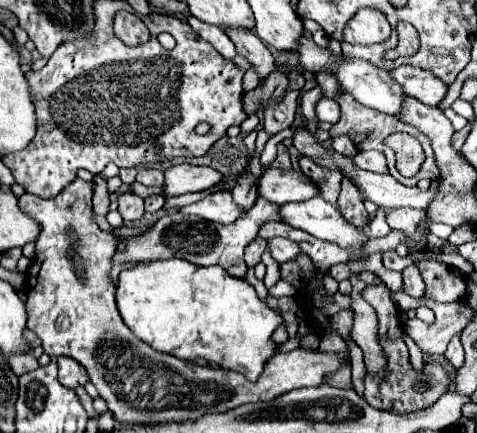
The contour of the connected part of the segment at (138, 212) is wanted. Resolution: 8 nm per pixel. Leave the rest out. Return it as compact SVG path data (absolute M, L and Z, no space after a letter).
M132 192L120 194L118 196L118 212L122 214L124 220L140 220L144 216L144 200Z

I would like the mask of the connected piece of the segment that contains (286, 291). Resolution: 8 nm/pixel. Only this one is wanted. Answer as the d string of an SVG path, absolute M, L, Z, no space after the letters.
M278 280L278 284L272 286L268 292L270 292L272 296L294 296L294 294L296 294L296 292L294 292L294 286L292 286L292 284L286 284L284 280Z

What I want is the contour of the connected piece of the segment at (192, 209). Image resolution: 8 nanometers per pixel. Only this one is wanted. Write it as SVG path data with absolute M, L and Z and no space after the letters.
M230 192L210 194L210 196L190 204L190 206L184 206L182 212L184 214L196 214L196 216L202 216L204 220L220 222L220 224L230 224L244 214L238 208L238 204L234 204L234 198Z

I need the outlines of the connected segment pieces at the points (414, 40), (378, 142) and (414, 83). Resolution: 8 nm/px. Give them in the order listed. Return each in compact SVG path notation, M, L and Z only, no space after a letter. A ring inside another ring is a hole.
M400 22L397 25L397 34L400 38L398 48L388 50L384 58L387 60L395 60L398 57L411 56L418 50L418 32L414 30L414 26L407 22Z
M340 88L338 94L334 96L334 102L340 106L340 120L338 120L336 124L332 124L332 128L330 128L330 138L338 138L338 136L346 134L346 136L352 138L352 142L354 142L354 146L356 146L358 150L380 150L380 152L386 156L386 160L388 160L388 170L390 170L390 174L392 174L394 178L398 178L404 186L416 186L416 182L422 180L422 178L426 178L426 176L440 176L440 170L438 170L438 166L436 166L436 158L434 158L432 146L430 146L430 140L428 140L418 128L408 126L408 124L404 124L404 122L398 120L398 118L380 114L380 112L376 112L376 110L372 110L372 108L366 108L366 106L358 104L358 102L356 102L346 90L342 90L342 88ZM394 132L408 132L408 134L412 134L416 140L420 140L420 144L422 144L422 148L424 148L424 152L426 152L426 160L424 160L424 164L422 164L422 170L420 170L414 178L404 178L404 176L396 170L394 152L382 144L382 140L384 140L386 136L394 134Z
M400 66L390 70L390 76L404 88L408 96L432 108L440 108L440 102L448 92L448 86L442 80L438 80L432 72L426 72L422 68Z

